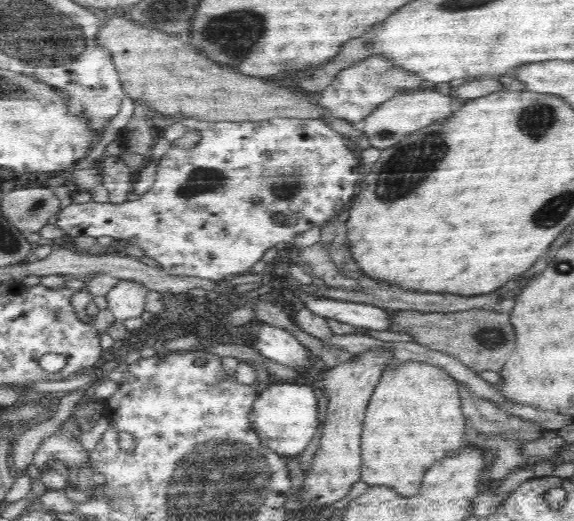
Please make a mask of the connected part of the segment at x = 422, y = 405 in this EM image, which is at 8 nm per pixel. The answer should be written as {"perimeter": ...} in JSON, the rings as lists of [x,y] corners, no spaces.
{"perimeter":[[[405,361],[391,371],[385,370],[365,412],[361,436],[361,480],[365,480],[370,487],[384,486],[392,488],[404,497],[415,496],[429,466],[433,466],[433,462],[437,460],[455,454],[463,446],[463,434],[469,426],[460,405],[461,395],[456,380],[437,366]]]}

